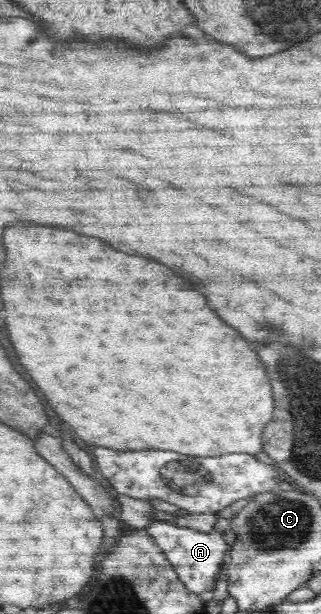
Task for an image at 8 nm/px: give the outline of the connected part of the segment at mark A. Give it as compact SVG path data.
M152 521L145 529L154 538L157 546L168 558L170 566L190 591L197 595L212 593L218 583L218 575L222 571L222 566L228 559L226 556L228 543L220 531L216 531L216 529L198 531L163 521Z

